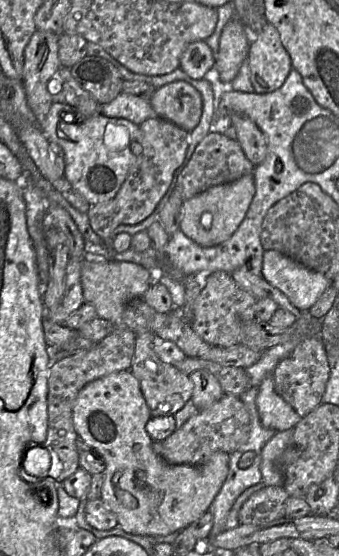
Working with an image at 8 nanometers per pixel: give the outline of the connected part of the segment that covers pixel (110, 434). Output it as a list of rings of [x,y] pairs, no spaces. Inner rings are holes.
[[[131,370],[113,372],[87,383],[73,407],[73,425],[78,437],[93,447],[105,462],[100,498],[114,512],[119,526],[135,535],[168,535],[188,527],[209,510],[228,474],[230,454],[217,451],[197,465],[169,464],[152,449],[153,440],[146,430],[150,417],[140,382]]]

